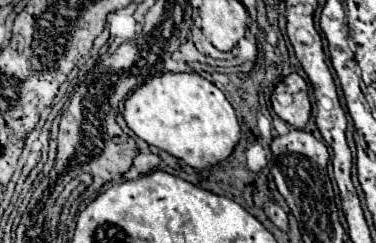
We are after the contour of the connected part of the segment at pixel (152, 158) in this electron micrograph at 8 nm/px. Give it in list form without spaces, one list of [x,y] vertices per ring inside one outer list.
[[[140,152],[136,158],[134,158],[134,168],[140,172],[140,174],[148,174],[152,172],[154,168],[158,168],[160,164],[160,156],[158,154],[152,154],[152,152]]]

